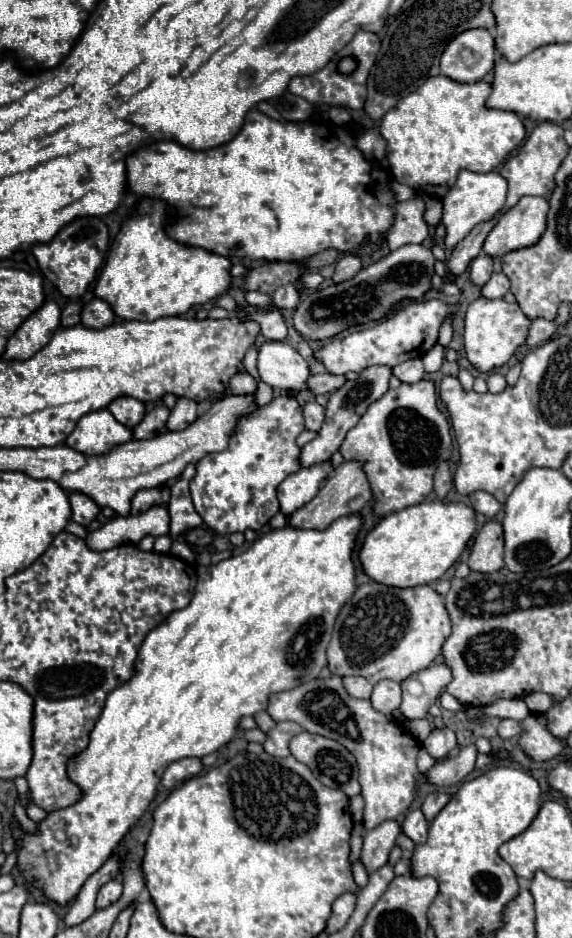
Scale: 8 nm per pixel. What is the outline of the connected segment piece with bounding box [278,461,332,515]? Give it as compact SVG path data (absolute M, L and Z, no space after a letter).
M324 461L310 467L302 467L298 473L286 477L278 489L280 511L284 515L292 515L296 509L306 505L318 493L320 485L328 479L330 473L332 465L330 461Z

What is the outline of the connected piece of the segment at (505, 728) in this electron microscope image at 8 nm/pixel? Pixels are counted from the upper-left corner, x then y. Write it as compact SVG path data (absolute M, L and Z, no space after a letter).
M502 719L498 725L498 735L502 739L510 739L510 737L518 737L522 733L522 727L518 721L514 719Z

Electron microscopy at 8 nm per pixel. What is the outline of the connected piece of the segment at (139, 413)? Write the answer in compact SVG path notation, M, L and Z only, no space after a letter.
M118 397L118 399L114 399L114 401L108 405L108 409L110 409L110 413L112 413L122 425L126 425L126 427L130 427L130 429L136 427L136 425L142 421L144 413L146 413L144 403L138 401L138 399L134 399L134 397Z

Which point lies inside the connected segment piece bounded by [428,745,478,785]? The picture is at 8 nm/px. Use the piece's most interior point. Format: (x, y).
(448, 771)

